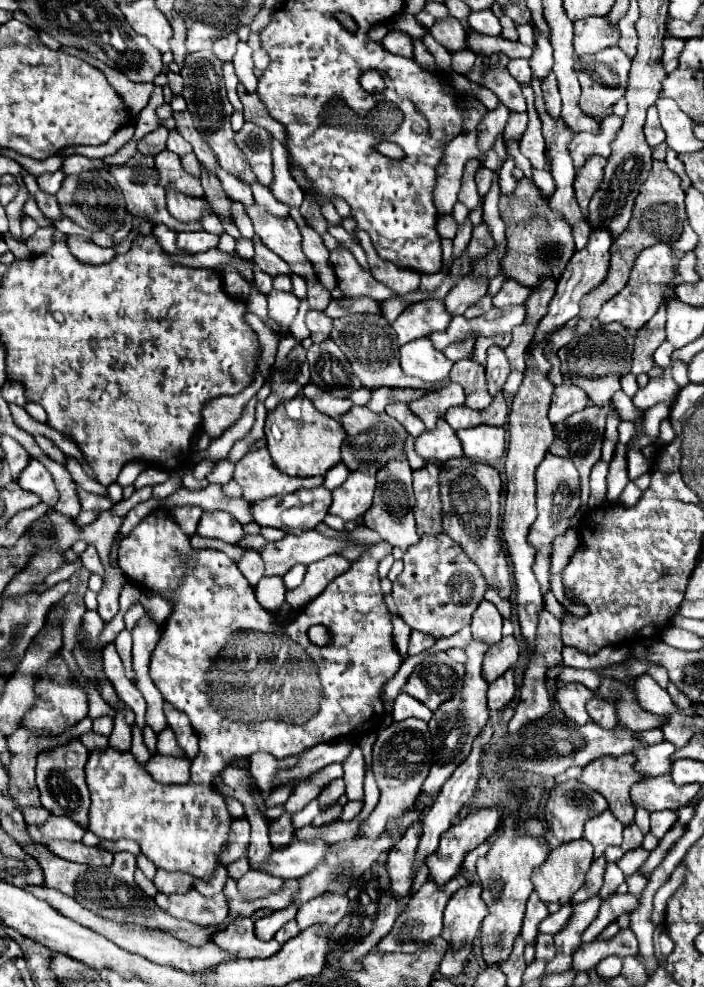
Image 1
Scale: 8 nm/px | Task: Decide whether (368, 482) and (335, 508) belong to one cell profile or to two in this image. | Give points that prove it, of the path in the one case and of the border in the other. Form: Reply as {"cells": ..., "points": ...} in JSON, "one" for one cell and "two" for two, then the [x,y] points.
{"cells":"one","points":[[353,488],[344,500]]}

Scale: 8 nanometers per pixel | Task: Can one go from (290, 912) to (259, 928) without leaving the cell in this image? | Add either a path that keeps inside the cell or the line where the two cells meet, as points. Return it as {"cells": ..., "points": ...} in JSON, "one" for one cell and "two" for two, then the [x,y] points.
{"cells":"one","points":[[274,923]]}

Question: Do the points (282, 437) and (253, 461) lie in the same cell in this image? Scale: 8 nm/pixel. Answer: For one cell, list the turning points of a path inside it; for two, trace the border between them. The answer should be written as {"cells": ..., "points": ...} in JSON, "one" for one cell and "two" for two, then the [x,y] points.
{"cells":"two","points":[[267,447],[271,459],[273,460],[273,463],[282,472],[285,472],[290,476],[305,478],[310,476],[324,475]]}

